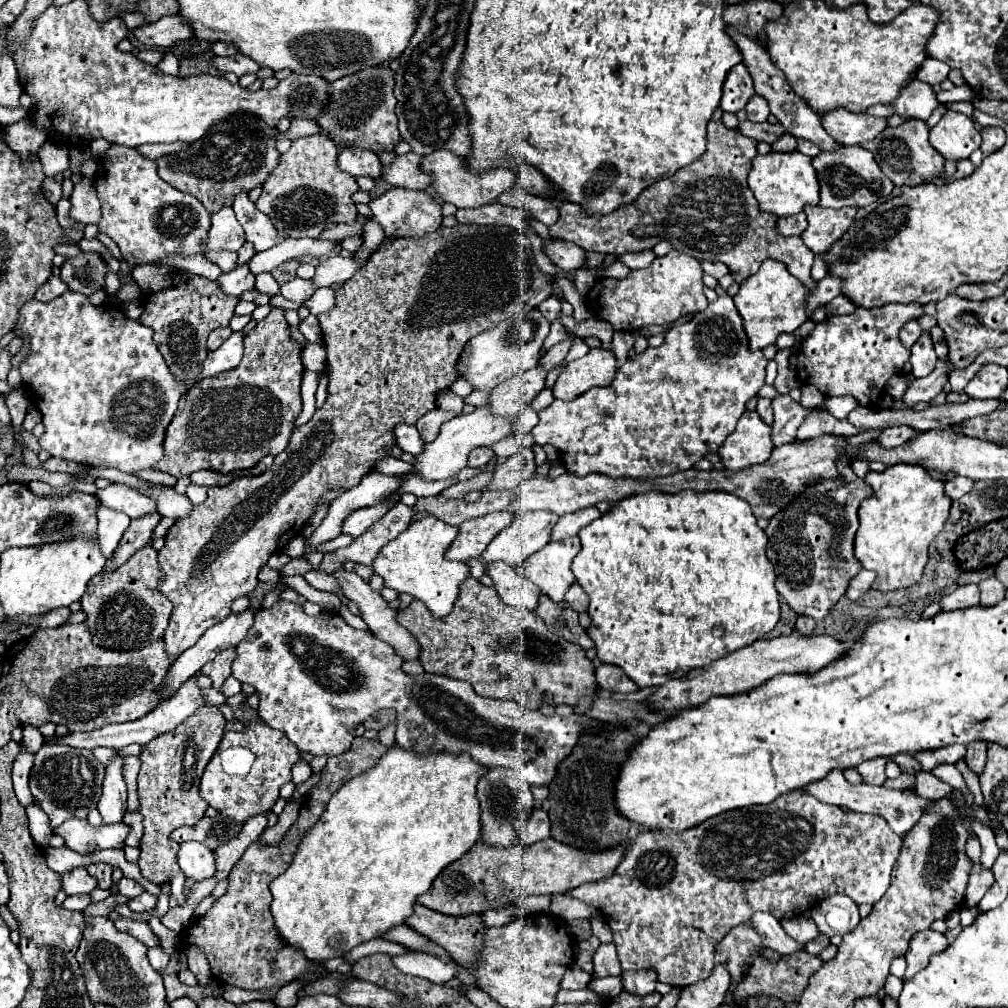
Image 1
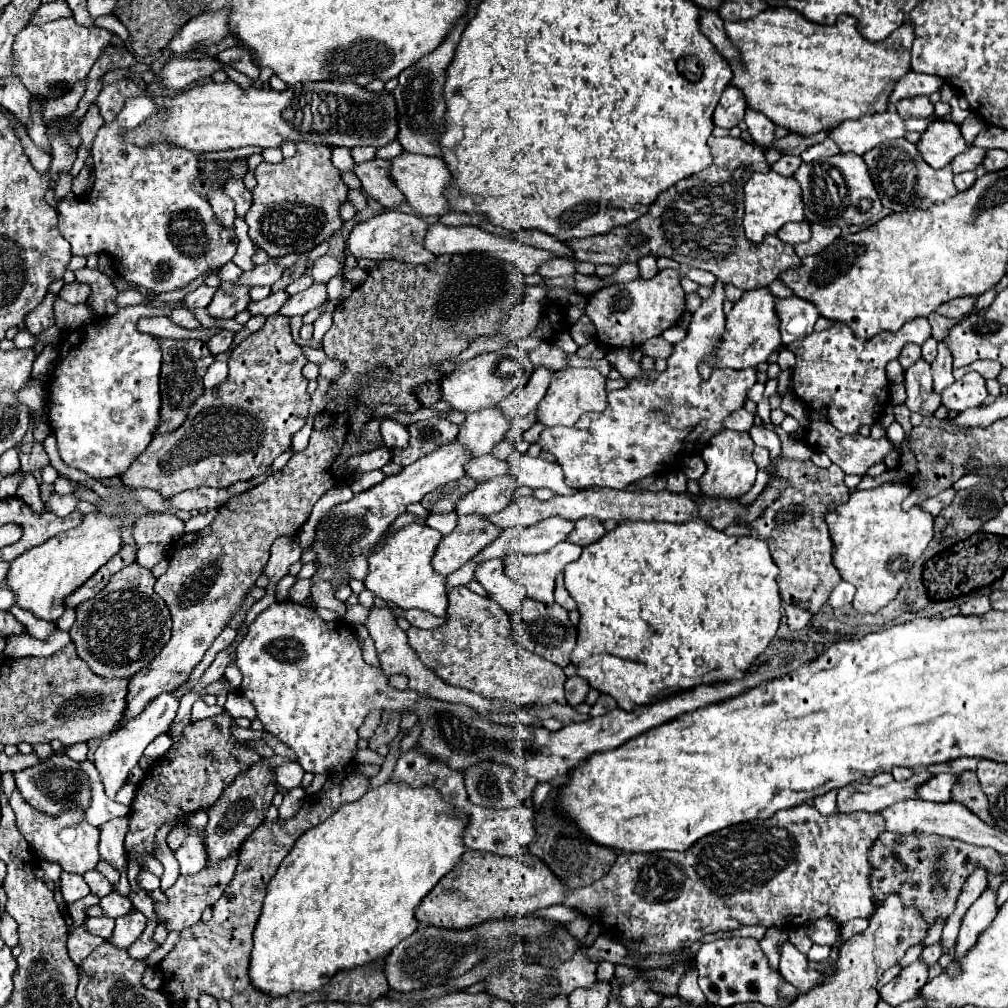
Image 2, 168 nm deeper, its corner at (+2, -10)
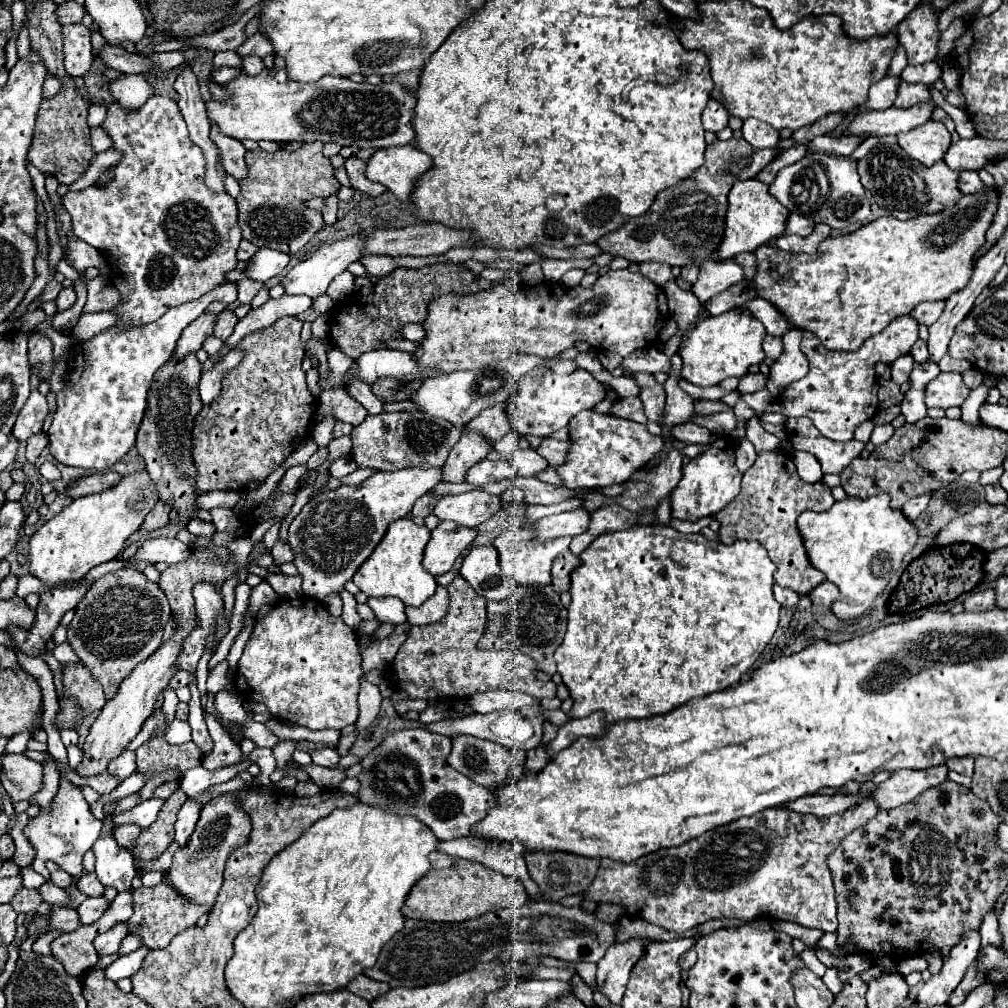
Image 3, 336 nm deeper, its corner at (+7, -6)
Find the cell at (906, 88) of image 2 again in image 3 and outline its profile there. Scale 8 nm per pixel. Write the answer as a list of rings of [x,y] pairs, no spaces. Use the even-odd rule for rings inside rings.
[[[883,78],[879,80],[879,84],[873,84],[873,88],[869,88],[869,98],[865,104],[861,104],[857,110],[865,112],[865,110],[885,110],[893,104],[893,100],[897,98],[897,84],[901,82],[901,78]]]

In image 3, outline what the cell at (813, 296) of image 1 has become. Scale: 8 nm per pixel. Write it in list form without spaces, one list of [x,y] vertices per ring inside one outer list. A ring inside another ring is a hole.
[[[753,298],[741,306],[735,306],[735,310],[739,310],[739,308],[749,310],[749,314],[753,314],[765,326],[767,334],[771,334],[771,336],[783,336],[791,328],[789,322],[783,318],[783,314],[773,304],[769,304],[767,300]]]

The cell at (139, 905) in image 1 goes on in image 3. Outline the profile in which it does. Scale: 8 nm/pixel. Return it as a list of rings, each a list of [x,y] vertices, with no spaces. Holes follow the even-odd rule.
[[[115,924],[111,930],[103,932],[101,936],[97,936],[95,940],[95,950],[99,956],[107,956],[107,954],[115,954],[121,946],[121,940],[127,936],[127,928],[125,924]]]

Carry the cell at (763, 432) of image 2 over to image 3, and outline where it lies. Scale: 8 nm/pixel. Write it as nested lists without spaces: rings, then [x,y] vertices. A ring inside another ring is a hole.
[[[761,452],[755,464],[743,474],[741,492],[737,498],[725,506],[715,518],[721,522],[719,540],[723,544],[733,544],[735,540],[757,540],[767,552],[773,564],[777,566],[773,578],[779,586],[791,588],[797,594],[805,596],[811,588],[821,584],[825,576],[815,570],[803,546],[803,540],[797,530],[797,516],[807,508],[831,508],[833,506],[831,488],[817,484],[805,484],[797,472],[795,464],[789,456],[781,456],[781,452]]]

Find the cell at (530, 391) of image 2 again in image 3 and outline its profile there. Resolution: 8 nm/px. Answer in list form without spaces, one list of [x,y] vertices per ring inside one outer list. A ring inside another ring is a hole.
[[[507,402],[483,410],[483,412],[481,412],[473,422],[469,422],[465,428],[481,434],[487,442],[495,444],[495,442],[511,428],[509,418],[507,418],[507,412],[505,412],[505,404],[507,404]]]

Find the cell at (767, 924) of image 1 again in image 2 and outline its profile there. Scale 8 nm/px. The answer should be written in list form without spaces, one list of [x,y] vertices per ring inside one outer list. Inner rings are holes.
[[[782,942],[778,946],[778,950],[780,950],[780,962],[782,962],[780,974],[788,982],[792,982],[802,994],[808,992],[814,984],[818,984],[822,980],[822,976],[816,970],[810,970],[808,958],[794,944]]]

